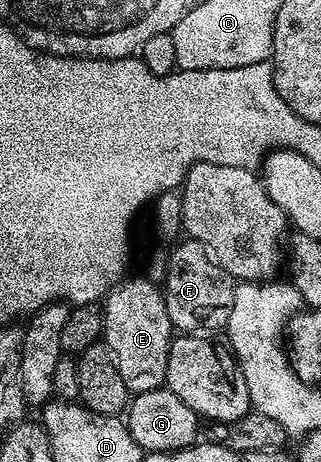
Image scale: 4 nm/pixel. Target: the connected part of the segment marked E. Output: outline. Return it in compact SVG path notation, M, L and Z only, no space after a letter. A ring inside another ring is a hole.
M147 276L125 277L108 291L102 302L103 345L112 353L122 384L133 395L159 390L165 385L168 353L172 347L174 327L166 312L164 291Z

